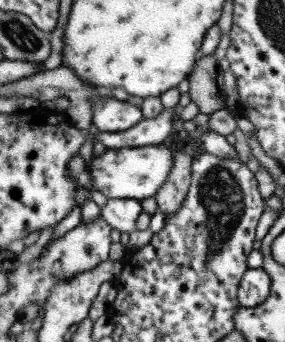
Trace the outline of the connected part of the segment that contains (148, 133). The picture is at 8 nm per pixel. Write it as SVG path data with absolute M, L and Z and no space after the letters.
M164 108L151 120L142 119L128 130L117 133L107 133L97 130L91 137L91 143L101 141L106 149L119 149L123 147L141 147L144 145L157 145L167 142L172 131L173 116L178 114L180 108Z

